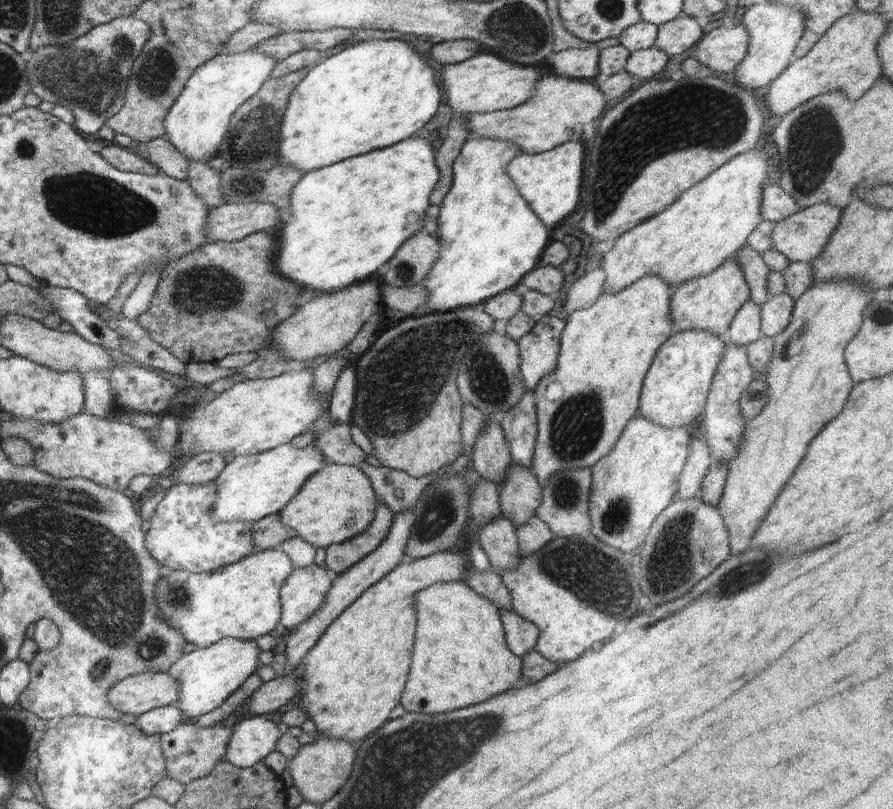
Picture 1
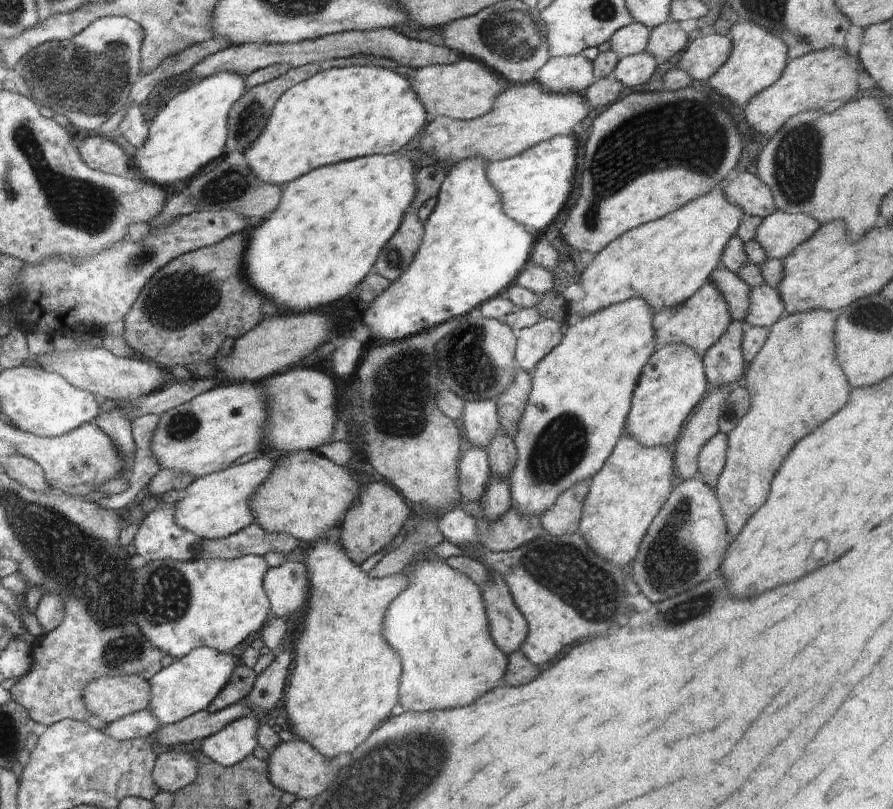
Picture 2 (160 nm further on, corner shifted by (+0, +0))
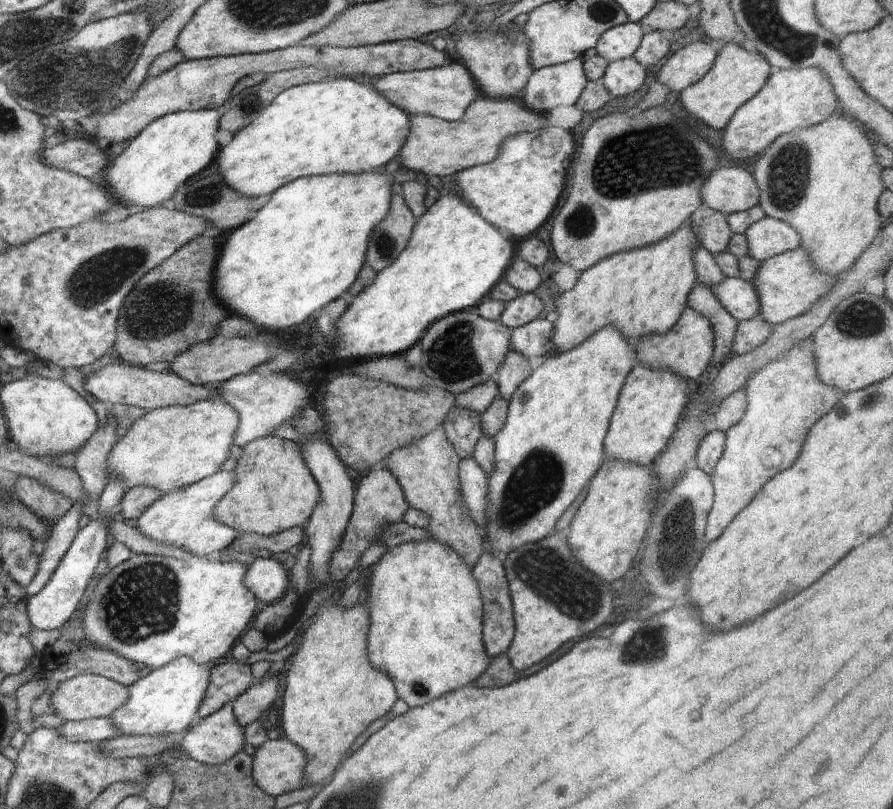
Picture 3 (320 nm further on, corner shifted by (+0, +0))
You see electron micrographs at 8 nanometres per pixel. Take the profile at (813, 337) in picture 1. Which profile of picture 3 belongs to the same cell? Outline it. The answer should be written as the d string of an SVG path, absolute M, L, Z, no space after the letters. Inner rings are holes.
M813 336L764 365L750 377L745 391L746 412L740 422L725 430L722 456L709 476L714 498L704 533L706 542L716 540L724 532L768 479L796 462L811 428L842 396L836 387L824 384L817 377Z

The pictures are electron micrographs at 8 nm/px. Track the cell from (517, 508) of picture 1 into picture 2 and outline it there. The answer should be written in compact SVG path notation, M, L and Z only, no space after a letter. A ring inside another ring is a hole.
M500 430L487 446L487 457L490 472L508 481L509 472L513 471L517 459L513 438Z

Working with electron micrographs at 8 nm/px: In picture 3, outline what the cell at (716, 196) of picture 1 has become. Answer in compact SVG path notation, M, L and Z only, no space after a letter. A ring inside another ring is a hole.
M690 227L688 232L676 231L649 247L616 253L582 271L574 287L555 302L559 316L549 348L565 353L607 326L614 327L627 341L648 335L665 336L678 322L687 307L688 295L697 284L693 252L699 246Z

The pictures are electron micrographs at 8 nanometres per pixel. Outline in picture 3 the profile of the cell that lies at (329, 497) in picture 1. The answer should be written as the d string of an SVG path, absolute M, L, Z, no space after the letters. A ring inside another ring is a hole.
M266 435L249 442L243 448L234 469L238 476L236 484L223 496L216 506L216 518L220 524L228 525L240 533L256 533L270 536L294 527L304 527L319 503L320 487L303 459L298 445L291 440Z

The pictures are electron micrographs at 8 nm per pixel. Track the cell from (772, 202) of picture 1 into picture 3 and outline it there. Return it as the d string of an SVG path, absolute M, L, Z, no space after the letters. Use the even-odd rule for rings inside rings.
M723 164L701 186L703 206L730 213L747 211L759 204L759 188L752 174L740 166Z

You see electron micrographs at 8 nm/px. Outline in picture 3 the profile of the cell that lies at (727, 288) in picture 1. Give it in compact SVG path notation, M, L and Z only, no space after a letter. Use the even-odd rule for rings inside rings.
M686 307L678 322L664 335L648 335L636 344L637 364L649 369L671 371L684 381L700 378L713 359L714 335L710 321L691 307Z

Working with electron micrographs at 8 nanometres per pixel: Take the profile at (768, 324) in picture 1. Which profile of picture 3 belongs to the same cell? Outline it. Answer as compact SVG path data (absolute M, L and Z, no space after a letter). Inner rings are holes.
M725 276L712 290L720 304L738 323L758 315L758 295L750 281Z

